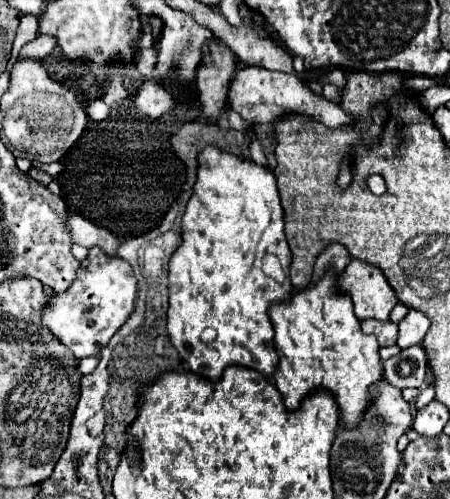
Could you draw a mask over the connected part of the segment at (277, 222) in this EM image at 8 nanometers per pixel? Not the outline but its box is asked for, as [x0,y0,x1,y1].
[167,146,293,382]

